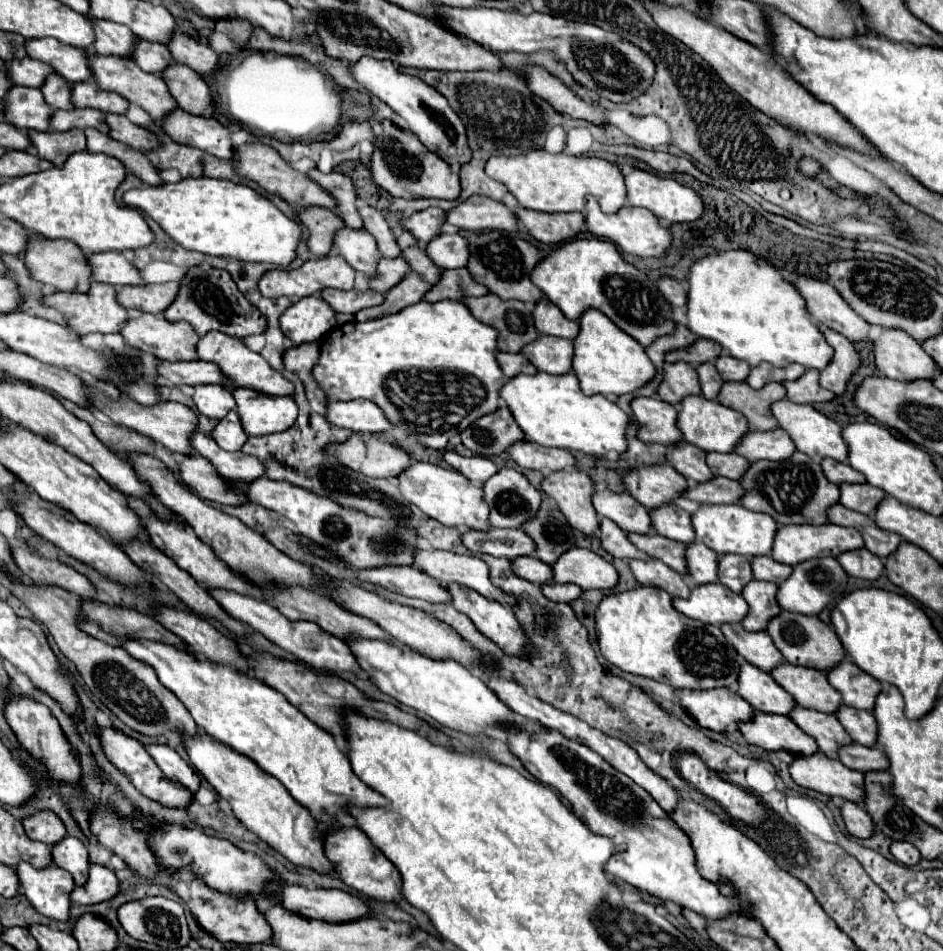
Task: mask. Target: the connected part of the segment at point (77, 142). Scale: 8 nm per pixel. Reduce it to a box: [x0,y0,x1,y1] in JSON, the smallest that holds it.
[27,130,85,166]

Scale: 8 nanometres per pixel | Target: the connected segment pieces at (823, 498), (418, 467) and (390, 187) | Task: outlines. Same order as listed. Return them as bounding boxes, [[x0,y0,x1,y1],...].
[[741,452,839,524],[397,462,491,532],[371,120,461,200]]

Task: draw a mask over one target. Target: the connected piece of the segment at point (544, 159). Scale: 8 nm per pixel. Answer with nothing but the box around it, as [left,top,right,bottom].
[487,150,627,214]

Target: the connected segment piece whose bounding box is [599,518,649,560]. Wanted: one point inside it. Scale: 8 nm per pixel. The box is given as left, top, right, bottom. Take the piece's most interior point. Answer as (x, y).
(616, 541)

